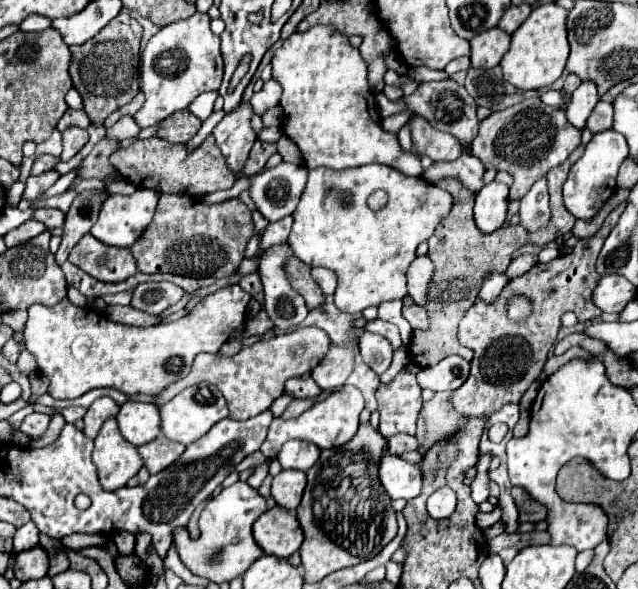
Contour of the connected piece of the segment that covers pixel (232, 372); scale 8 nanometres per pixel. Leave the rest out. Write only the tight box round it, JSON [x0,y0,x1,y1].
[159,327,329,419]

